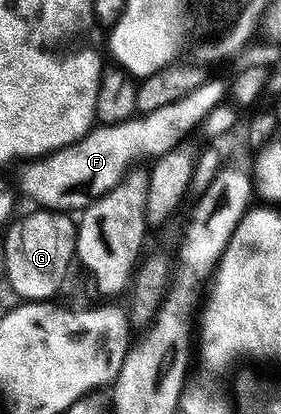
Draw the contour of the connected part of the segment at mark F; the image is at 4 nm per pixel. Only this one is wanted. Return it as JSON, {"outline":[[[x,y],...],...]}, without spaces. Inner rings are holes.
{"outline":[[[208,78],[189,95],[184,95],[176,102],[166,103],[157,110],[118,124],[95,125],[76,143],[46,156],[25,161],[20,172],[20,188],[33,200],[33,205],[41,209],[79,213],[90,207],[99,196],[106,195],[133,165],[132,160],[136,156],[159,158],[177,149],[181,141],[198,128],[207,114],[225,101],[227,94],[226,80]]]}

